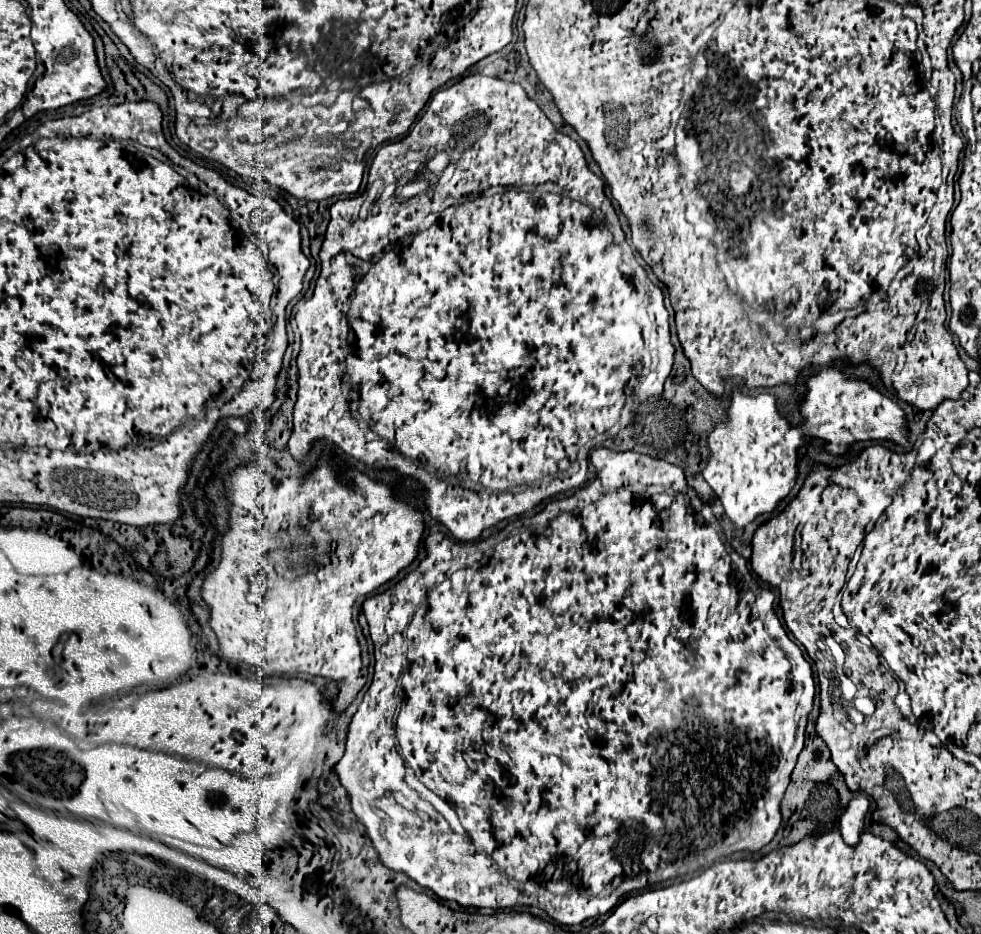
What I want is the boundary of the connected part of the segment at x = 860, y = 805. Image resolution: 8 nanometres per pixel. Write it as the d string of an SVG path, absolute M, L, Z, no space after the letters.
M866 796L854 798L848 804L846 812L840 818L840 832L846 844L856 846L860 842L860 834L864 832L864 818L868 814L868 808L870 808L870 802Z

